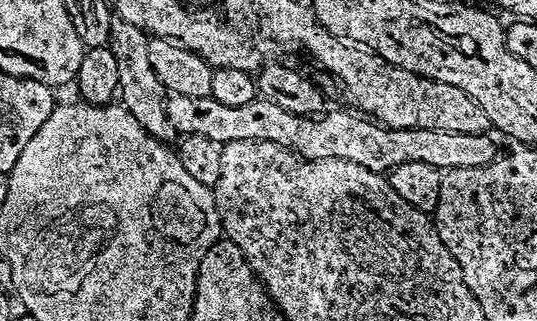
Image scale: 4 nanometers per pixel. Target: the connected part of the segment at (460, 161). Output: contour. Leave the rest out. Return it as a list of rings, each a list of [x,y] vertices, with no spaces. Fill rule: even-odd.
[[[171,94],[168,97],[168,114],[170,123],[174,123],[177,134],[183,136],[204,135],[220,143],[221,146],[238,139],[254,139],[255,141],[269,141],[278,143],[282,147],[292,150],[307,161],[314,159],[346,159],[350,163],[358,163],[375,173],[387,174],[394,167],[402,163],[430,163],[441,171],[461,169],[462,167],[482,167],[495,161],[498,156],[496,141],[491,132],[487,133],[459,133],[458,131],[438,131],[437,129],[389,129],[359,112],[347,113],[344,109],[332,109],[315,116],[292,114],[274,102],[257,99],[245,103],[242,107],[230,107],[226,103],[218,103],[213,97],[194,99],[191,95]]]

